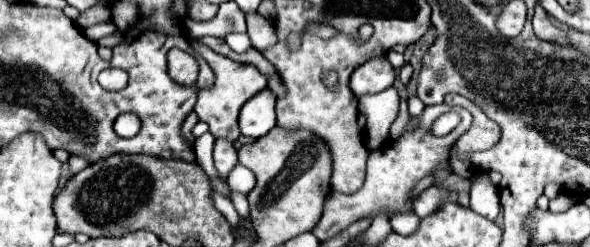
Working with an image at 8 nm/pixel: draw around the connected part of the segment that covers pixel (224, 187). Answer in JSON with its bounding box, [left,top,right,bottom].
[193,132,230,199]

